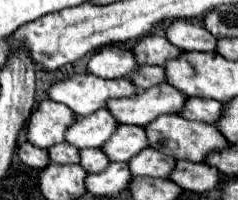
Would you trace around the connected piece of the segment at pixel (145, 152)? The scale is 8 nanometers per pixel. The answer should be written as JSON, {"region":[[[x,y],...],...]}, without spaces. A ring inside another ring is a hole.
{"region":[[[143,148],[137,156],[133,156],[133,160],[129,160],[129,170],[133,172],[133,176],[169,178],[173,164],[173,156],[165,156],[153,148]]]}

